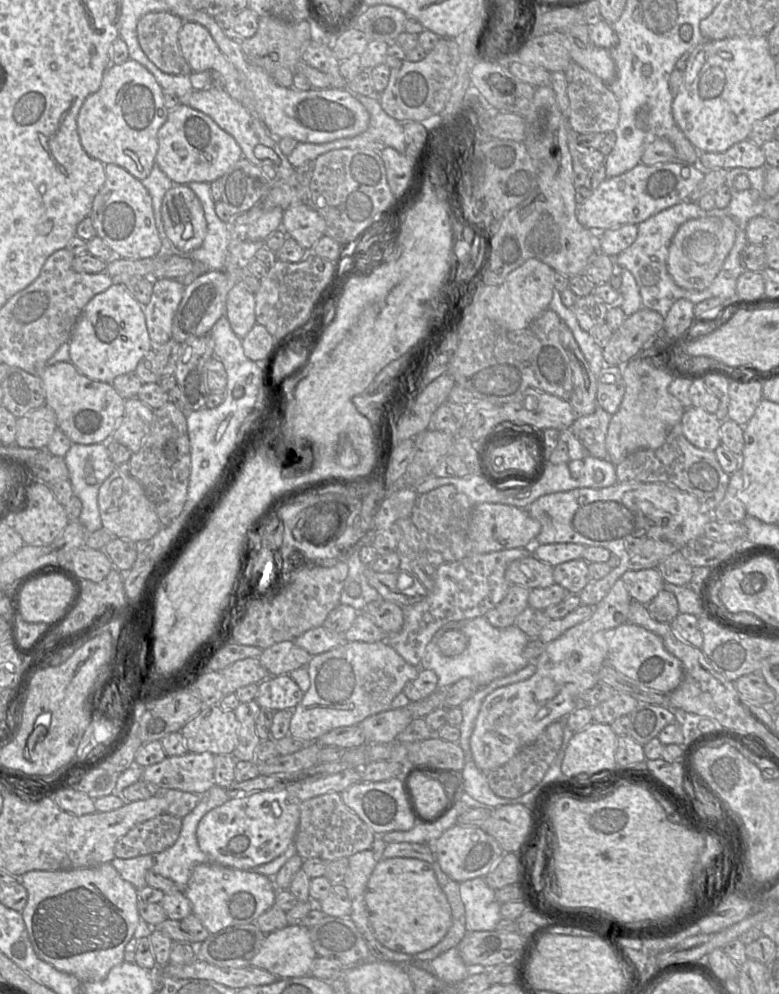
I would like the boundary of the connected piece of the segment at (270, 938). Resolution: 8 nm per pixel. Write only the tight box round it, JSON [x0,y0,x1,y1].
[250,924,317,978]

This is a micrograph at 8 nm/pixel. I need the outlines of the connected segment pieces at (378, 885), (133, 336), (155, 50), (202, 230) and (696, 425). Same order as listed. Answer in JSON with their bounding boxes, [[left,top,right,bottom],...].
[[365,858,452,954],[69,282,152,384],[137,11,192,74],[161,185,207,253],[681,407,721,451]]

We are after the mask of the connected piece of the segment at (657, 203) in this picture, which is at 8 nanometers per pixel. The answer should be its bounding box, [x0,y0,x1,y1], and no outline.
[577,161,705,232]

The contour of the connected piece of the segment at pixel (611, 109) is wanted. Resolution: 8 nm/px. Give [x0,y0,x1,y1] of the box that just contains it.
[565,61,619,133]

